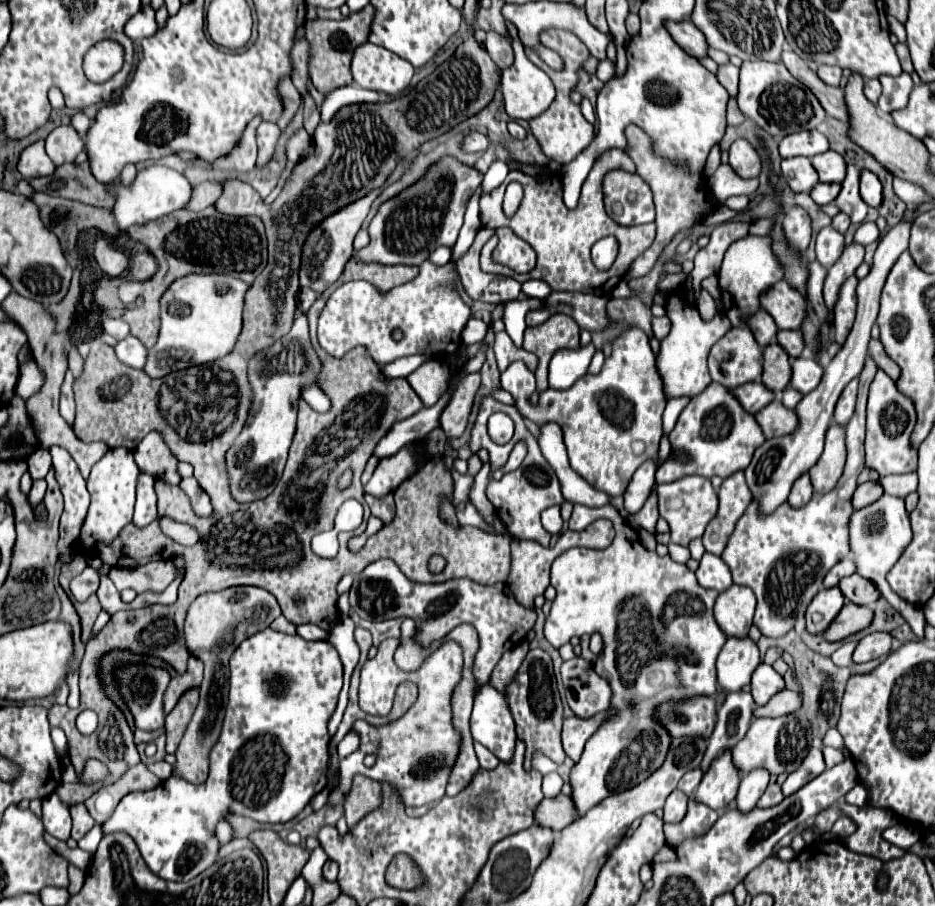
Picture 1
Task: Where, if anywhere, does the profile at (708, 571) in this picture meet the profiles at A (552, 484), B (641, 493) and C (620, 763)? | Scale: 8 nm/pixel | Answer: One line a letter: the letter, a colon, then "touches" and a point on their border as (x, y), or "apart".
A: apart
B: apart
C: touches (702, 585)

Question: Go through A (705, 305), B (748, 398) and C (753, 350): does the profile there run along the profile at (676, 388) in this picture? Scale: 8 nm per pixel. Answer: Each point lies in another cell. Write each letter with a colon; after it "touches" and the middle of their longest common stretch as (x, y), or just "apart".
A: touches (702, 317)
B: apart
C: touches (709, 352)

